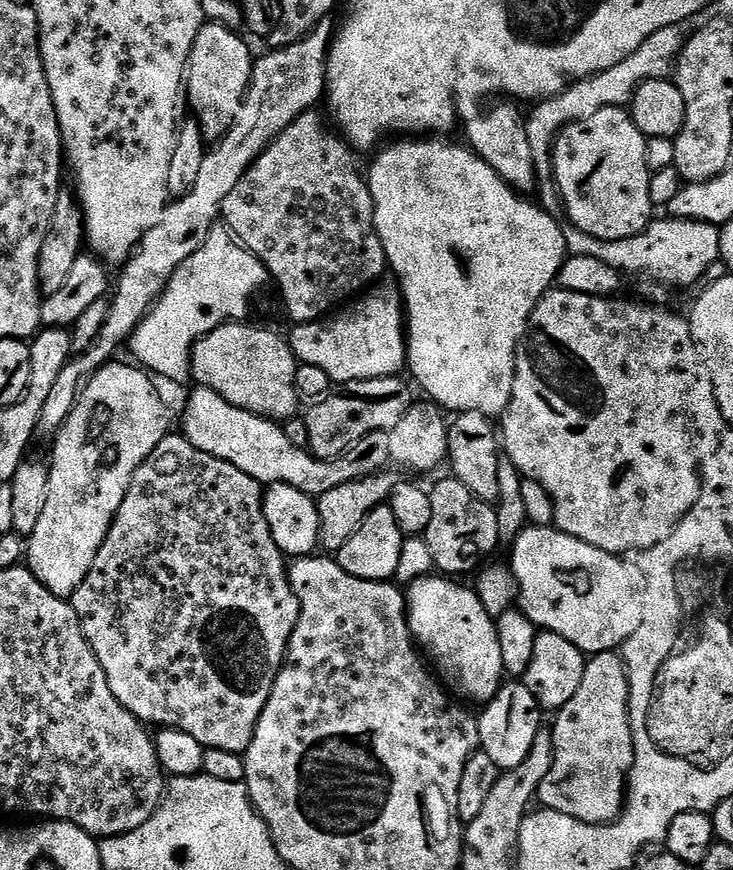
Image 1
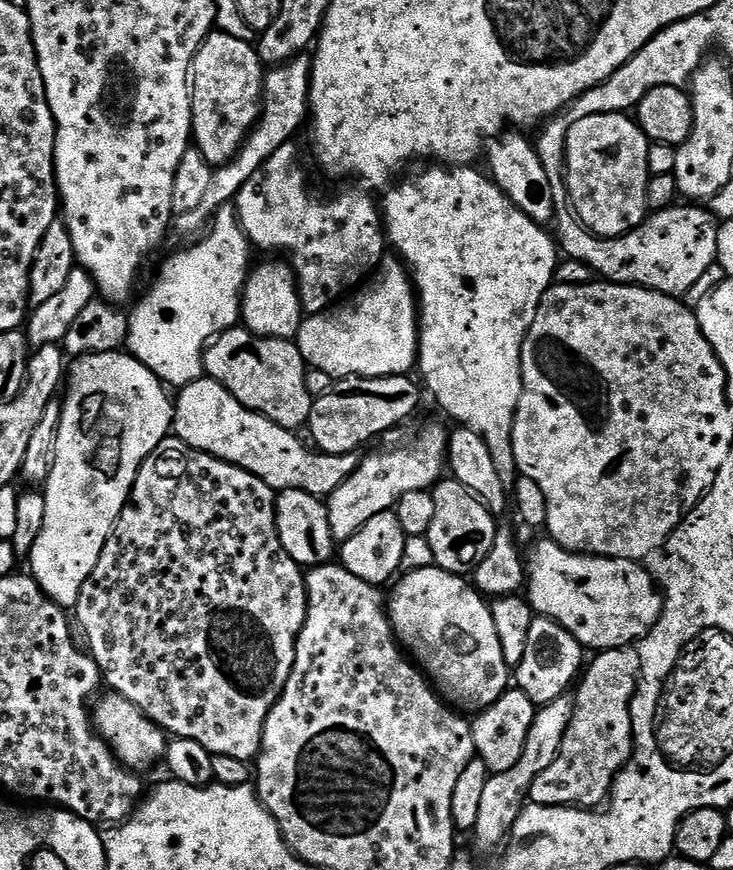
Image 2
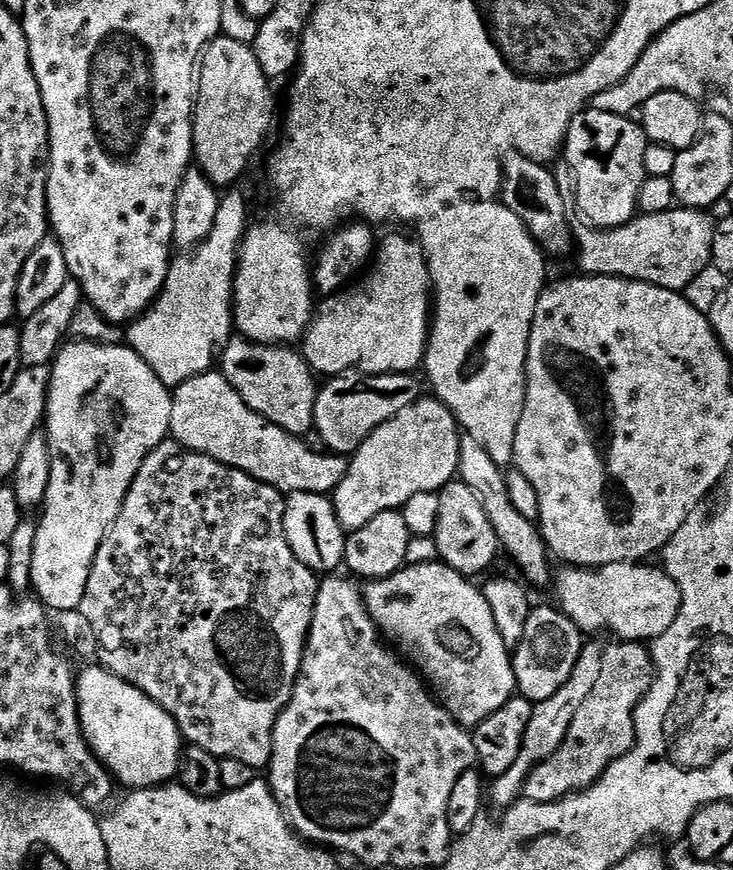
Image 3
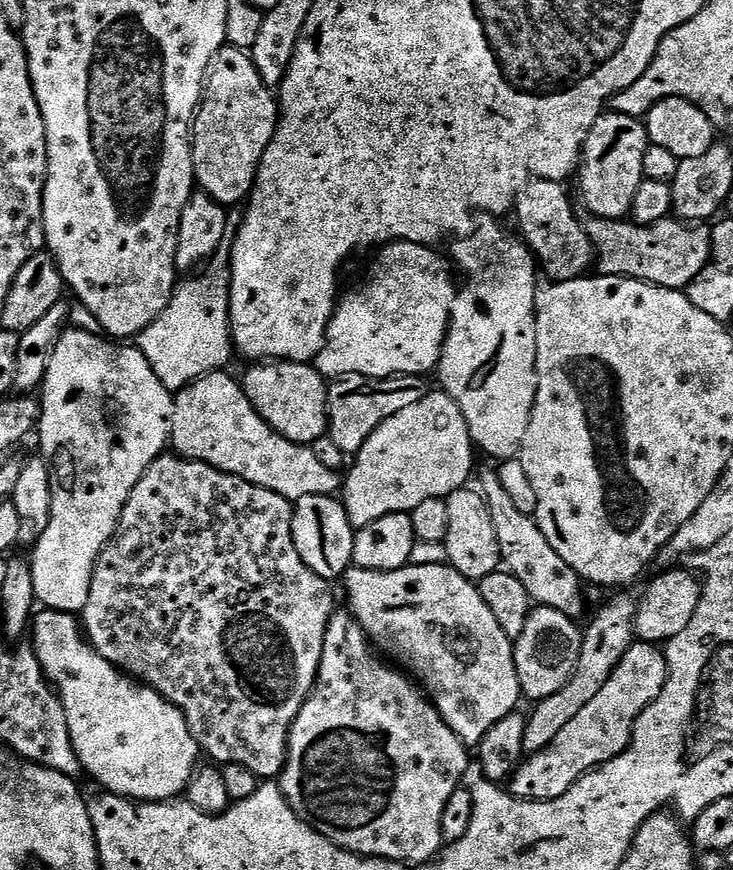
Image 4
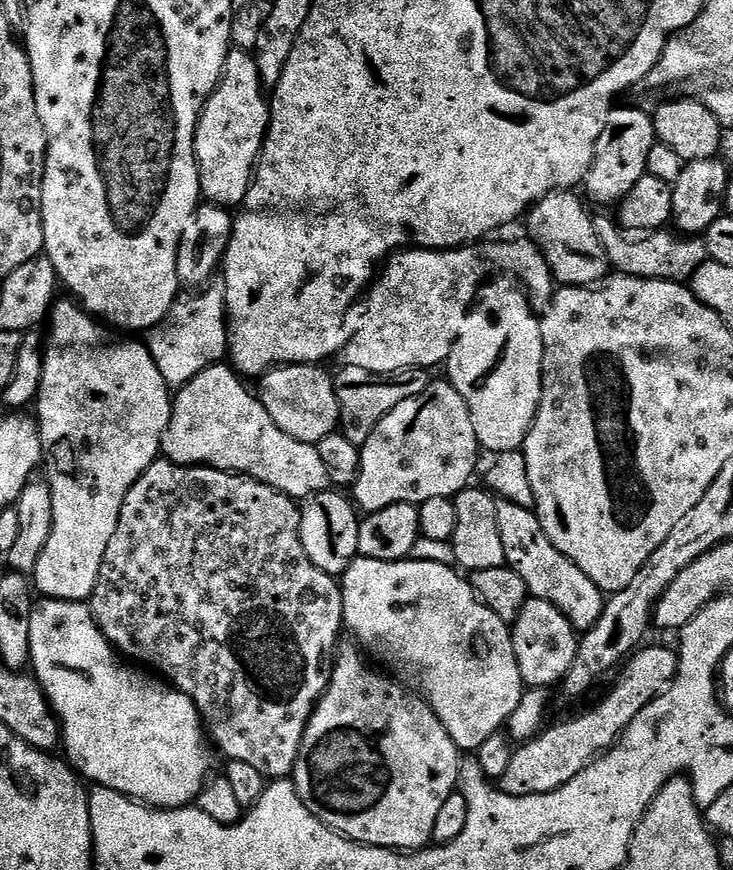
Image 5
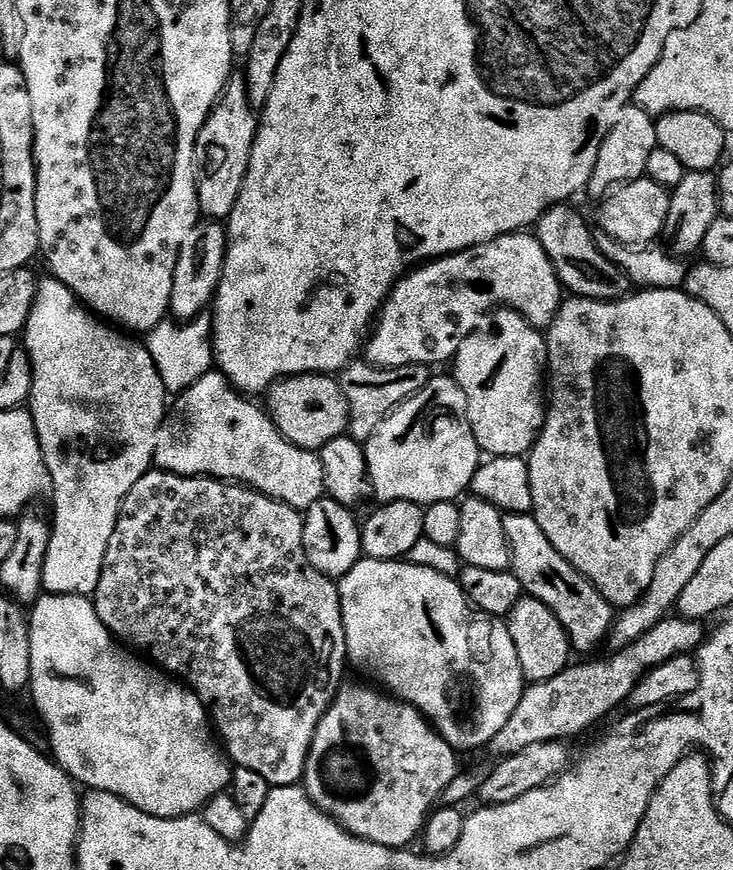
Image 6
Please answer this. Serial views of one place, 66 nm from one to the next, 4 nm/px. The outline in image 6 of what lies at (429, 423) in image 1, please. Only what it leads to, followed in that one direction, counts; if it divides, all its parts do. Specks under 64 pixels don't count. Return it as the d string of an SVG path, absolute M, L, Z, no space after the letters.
M219 370L208 372L202 378L198 378L198 382L194 382L194 386L190 386L185 392L179 393L175 397L176 405L171 405L170 411L165 415L164 421L160 424L160 429L156 435L156 455L154 464L161 472L177 472L180 476L211 476L218 480L227 480L229 482L239 482L247 487L255 488L257 492L266 494L270 498L280 500L283 504L289 504L290 507L297 510L306 510L310 506L314 506L314 502L318 502L325 495L324 491L324 471L320 465L320 457L315 451L299 448L294 446L280 433L276 428L276 423L272 421L272 417L268 415L263 407L260 408L256 404L251 404L251 399L245 398L237 389L233 388L231 382L224 377L224 373Z

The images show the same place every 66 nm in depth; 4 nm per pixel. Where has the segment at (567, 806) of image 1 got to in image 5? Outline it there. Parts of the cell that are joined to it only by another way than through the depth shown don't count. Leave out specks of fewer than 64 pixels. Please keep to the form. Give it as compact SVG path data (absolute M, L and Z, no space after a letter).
M641 647L619 669L618 675L620 677L617 678L616 685L609 690L608 697L605 700L598 701L589 712L582 713L577 720L568 720L565 724L554 725L553 728L551 726L545 727L535 740L521 743L513 751L505 773L498 778L500 791L511 796L533 796L534 794L553 792L562 786L566 786L566 782L570 782L570 778L582 774L584 767L591 764L596 757L603 756L620 739L620 735L630 726L630 722L634 718L638 718L638 714L642 714L642 710L646 710L646 706L650 706L650 702L658 699L668 689L668 685L676 679L677 653L673 649L671 652L668 648L648 647Z

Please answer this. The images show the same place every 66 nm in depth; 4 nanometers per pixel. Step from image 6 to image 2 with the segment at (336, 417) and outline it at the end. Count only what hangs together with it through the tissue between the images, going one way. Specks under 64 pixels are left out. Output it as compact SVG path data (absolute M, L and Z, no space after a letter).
M243 326L231 328L204 349L202 372L207 379L226 386L242 406L270 418L270 422L289 430L307 425L314 398L307 389L304 359L292 340L255 336Z

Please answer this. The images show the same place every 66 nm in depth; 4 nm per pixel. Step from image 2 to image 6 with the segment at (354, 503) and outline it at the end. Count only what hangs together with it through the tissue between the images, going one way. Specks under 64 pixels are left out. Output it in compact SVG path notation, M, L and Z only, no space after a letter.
M433 375L422 391L403 400L386 417L382 426L374 430L372 437L364 444L364 457L368 463L371 495L377 496L380 504L414 502L427 506L447 500L459 501L471 489L474 474L482 463L482 453L468 417L468 396L460 383L451 375Z

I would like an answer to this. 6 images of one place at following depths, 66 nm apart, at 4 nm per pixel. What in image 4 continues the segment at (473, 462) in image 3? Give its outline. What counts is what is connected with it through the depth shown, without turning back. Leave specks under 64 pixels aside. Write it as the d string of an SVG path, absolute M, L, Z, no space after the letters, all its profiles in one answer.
M495 471L482 473L478 488L484 501L488 504L490 518L494 522L494 530L498 534L498 546L503 567L511 572L514 578L518 578L518 582L522 582L522 586L526 586L526 590L537 605L553 608L573 618L580 618L584 612L585 588L580 575L570 566L566 566L566 562L562 562L562 558L558 558L554 546L550 546L550 542L546 542L546 534L542 534L535 519L522 514L522 510L518 510L518 506L514 506L514 502L510 502L506 489L502 487L500 477Z

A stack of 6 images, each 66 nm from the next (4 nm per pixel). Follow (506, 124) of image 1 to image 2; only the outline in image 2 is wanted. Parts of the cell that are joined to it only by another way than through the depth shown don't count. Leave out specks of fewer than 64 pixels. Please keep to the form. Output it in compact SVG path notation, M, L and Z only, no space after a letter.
M505 130L499 136L489 139L486 144L489 168L487 171L491 179L508 195L510 202L514 202L534 223L548 226L553 223L555 214L550 180L546 178L546 170L542 170L542 162L538 158L533 141L524 136L527 135L520 130Z

